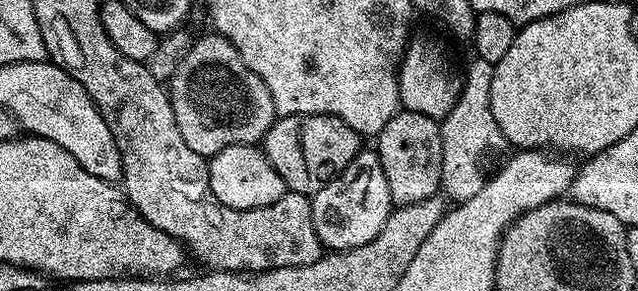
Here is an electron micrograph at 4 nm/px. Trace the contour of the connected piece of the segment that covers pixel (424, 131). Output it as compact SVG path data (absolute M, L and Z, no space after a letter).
M404 109L383 125L375 137L375 150L383 165L383 177L387 177L387 189L391 189L394 207L415 205L417 201L427 201L427 197L438 194L443 173L443 141L441 124L423 113Z

